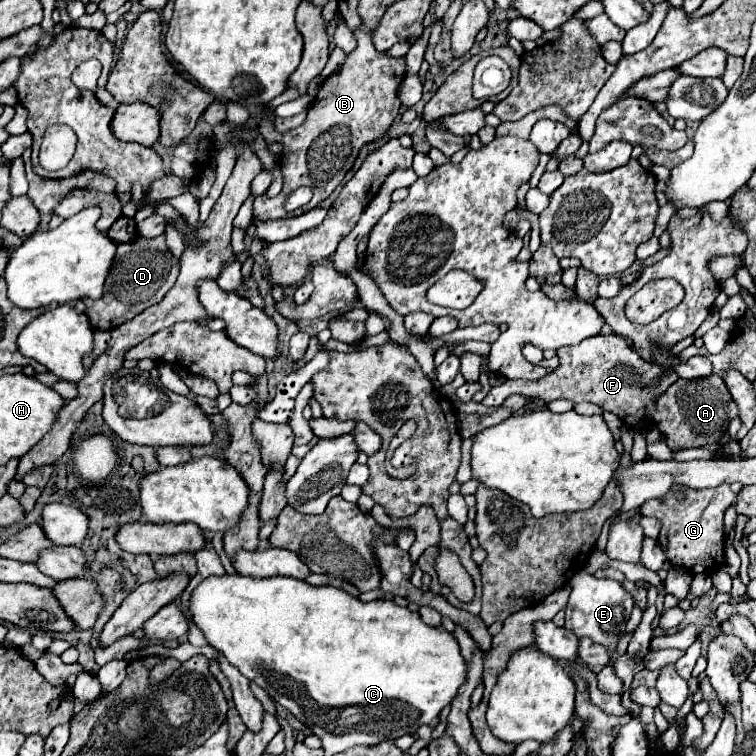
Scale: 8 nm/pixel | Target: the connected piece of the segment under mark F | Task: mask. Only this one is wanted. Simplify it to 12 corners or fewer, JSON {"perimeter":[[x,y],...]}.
{"perimeter":[[617,334],[557,350],[559,366],[539,382],[505,380],[481,404],[511,394],[593,402],[633,430],[661,382]]}

